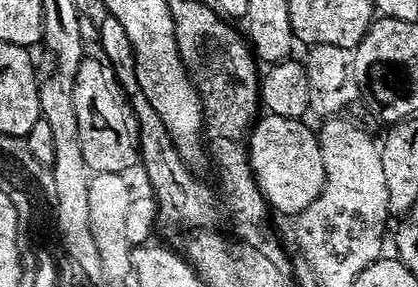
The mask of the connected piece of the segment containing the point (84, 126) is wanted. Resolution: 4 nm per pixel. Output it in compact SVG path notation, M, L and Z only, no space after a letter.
M84 57L74 84L74 113L78 115L78 140L89 171L124 174L140 159L139 123L123 86L106 60Z

